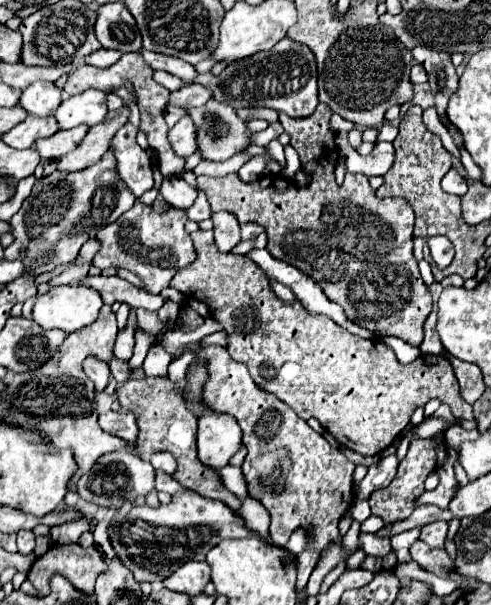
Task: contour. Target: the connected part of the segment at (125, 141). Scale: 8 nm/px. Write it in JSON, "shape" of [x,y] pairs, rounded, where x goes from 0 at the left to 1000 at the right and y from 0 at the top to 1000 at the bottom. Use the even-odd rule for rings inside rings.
{"shape":[[[253,205],[232,231],[228,245],[236,248],[240,288],[265,307],[277,324],[289,324],[297,314],[314,307],[310,294],[310,268],[297,248],[289,248],[277,235],[277,212],[269,205]]]}

